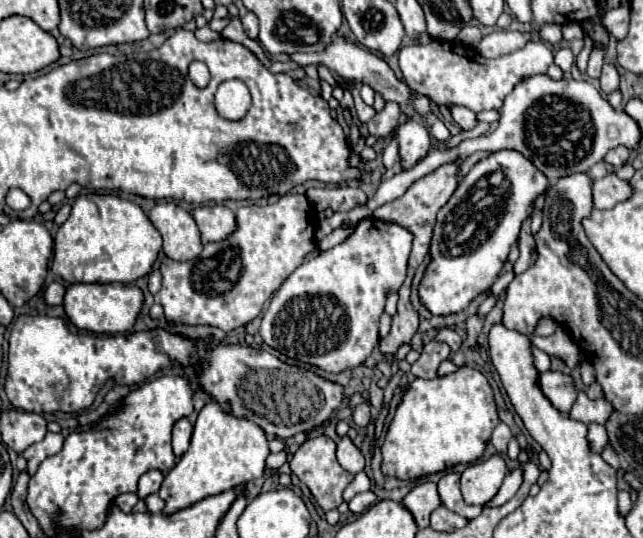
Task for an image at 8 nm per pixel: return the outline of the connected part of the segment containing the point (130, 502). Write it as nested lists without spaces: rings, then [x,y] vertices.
[[[125,493],[125,495],[121,495],[121,497],[115,499],[117,507],[119,507],[123,513],[129,513],[137,501],[139,501],[139,497],[137,497],[135,493]]]

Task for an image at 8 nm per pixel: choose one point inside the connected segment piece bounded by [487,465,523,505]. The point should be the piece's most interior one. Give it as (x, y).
(513, 479)

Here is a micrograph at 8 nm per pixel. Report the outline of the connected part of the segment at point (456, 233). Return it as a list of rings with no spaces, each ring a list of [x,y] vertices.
[[[495,151],[481,159],[459,183],[453,197],[437,213],[435,233],[431,241],[431,263],[419,285],[419,295],[433,315],[449,315],[463,311],[479,293],[491,289],[503,263],[507,261],[511,245],[519,239],[521,223],[531,217],[533,203],[539,195],[549,191],[549,179],[529,163],[519,151]]]

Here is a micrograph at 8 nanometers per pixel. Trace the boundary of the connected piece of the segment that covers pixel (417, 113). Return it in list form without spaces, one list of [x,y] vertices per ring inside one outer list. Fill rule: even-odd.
[[[335,35],[335,37],[333,37],[333,43],[331,43],[325,51],[321,51],[321,53],[293,53],[293,55],[289,55],[289,57],[291,57],[295,63],[299,63],[301,67],[311,65],[311,63],[317,63],[317,65],[329,67],[333,73],[337,73],[339,77],[349,79],[349,81],[353,81],[353,83],[369,83],[377,93],[383,95],[385,101],[397,101],[397,103],[401,105],[403,113],[407,113],[407,115],[411,115],[411,117],[427,117],[427,123],[431,123],[431,135],[433,135],[435,139],[445,141],[445,139],[449,137],[447,127],[445,127],[435,115],[429,113],[429,101],[427,101],[427,97],[419,97],[417,101],[413,101],[413,99],[409,97],[407,85],[395,79],[393,71],[389,69],[389,65],[385,63],[383,57],[373,55],[373,53],[367,51],[367,49],[361,49],[361,47],[357,47],[357,45],[347,43],[347,41],[345,41],[343,37],[339,37],[339,35]]]

